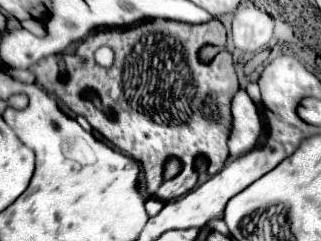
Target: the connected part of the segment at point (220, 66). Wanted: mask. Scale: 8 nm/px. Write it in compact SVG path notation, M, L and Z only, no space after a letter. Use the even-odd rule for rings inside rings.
M156 18L126 30L98 30L78 46L76 54L60 54L60 56L44 58L30 70L46 92L60 98L76 116L84 116L90 122L90 126L96 132L100 132L108 142L112 142L118 150L140 162L144 168L148 194L164 202L188 194L198 184L202 172L200 166L206 166L206 174L214 176L218 170L222 170L222 166L228 160L226 140L232 126L230 100L240 86L238 86L232 54L226 50L226 28L216 18L206 24L184 24L184 22ZM202 42L214 42L214 46L222 48L216 54L216 58L208 64L198 62L198 52L200 52L198 46L202 46ZM102 46L114 50L114 64L110 68L102 68L94 60L94 52ZM86 90L96 90L108 112L98 110L94 104L86 104L84 98ZM168 158L178 158L182 162L182 170L178 176L164 182L162 172Z

